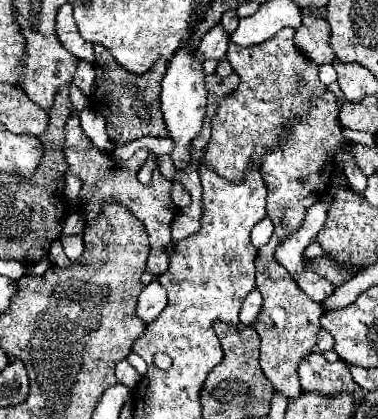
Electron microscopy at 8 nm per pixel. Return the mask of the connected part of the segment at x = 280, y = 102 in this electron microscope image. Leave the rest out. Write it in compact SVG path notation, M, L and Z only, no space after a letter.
M282 29L280 33L276 33L276 37L260 45L242 47L242 45L230 43L228 47L226 59L230 61L232 69L240 75L240 85L234 93L230 93L226 99L220 101L218 111L212 117L212 137L210 137L210 143L206 145L204 159L200 161L200 165L214 169L226 181L240 183L242 177L246 177L246 171L252 169L252 165L260 167L266 153L270 153L274 145L280 143L284 131L288 129L288 123L300 121L300 117L308 115L310 99L320 93L326 93L326 85L320 83L318 79L318 65L312 59L304 57L304 53L300 53L300 49L294 43L294 33L296 29Z

